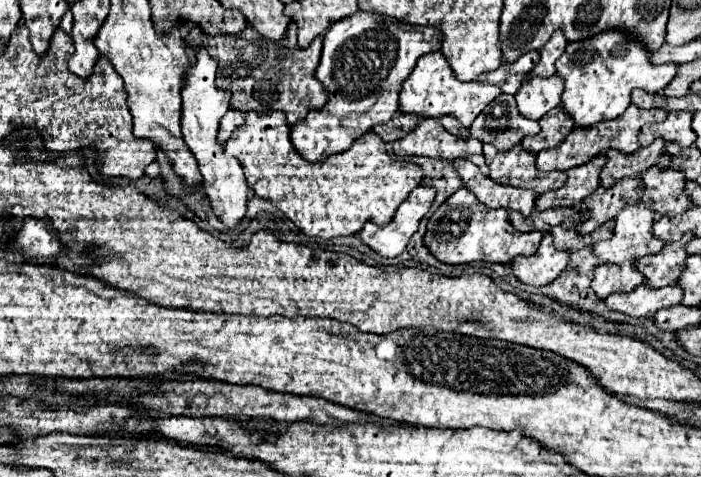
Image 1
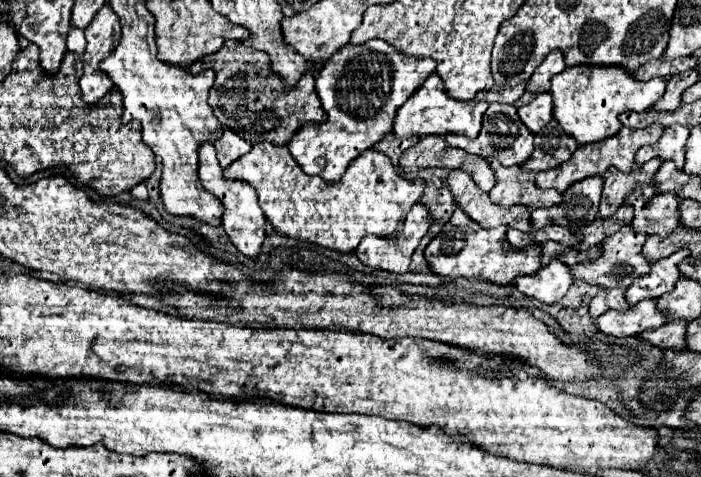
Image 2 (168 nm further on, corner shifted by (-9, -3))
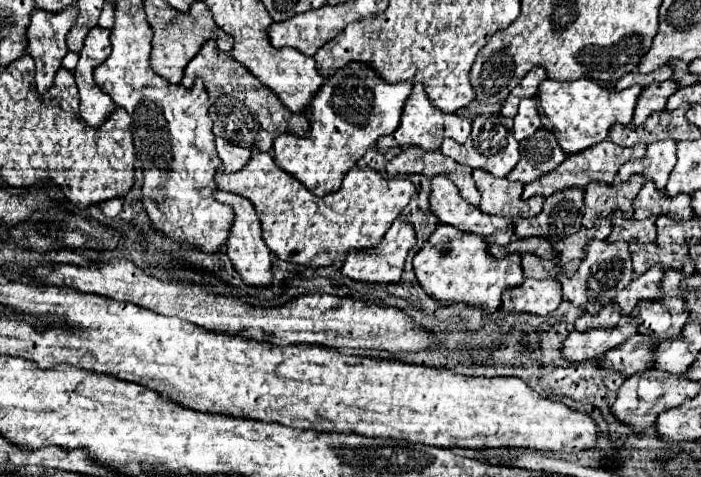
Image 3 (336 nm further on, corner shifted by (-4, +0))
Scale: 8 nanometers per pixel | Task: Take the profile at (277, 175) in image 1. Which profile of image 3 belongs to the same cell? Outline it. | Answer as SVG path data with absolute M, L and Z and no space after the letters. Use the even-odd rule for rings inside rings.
M254 151L250 163L236 173L216 173L214 177L216 187L222 191L230 191L236 195L246 197L258 215L258 221L262 225L262 239L266 247L276 253L278 259L290 261L296 265L306 267L342 267L342 261L346 261L348 253L352 249L362 251L376 247L384 233L390 229L392 221L402 213L402 209L408 205L410 197L414 195L414 185L408 179L384 179L380 173L372 169L350 169L342 181L342 187L336 193L330 193L326 197L316 197L310 193L300 181L294 181L292 175L284 173L280 167L274 165L274 159L270 153Z

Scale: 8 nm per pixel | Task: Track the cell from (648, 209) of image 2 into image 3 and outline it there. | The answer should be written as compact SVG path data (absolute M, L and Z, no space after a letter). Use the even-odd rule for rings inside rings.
M622 213L612 215L612 233L608 235L608 241L634 241L634 243L654 243L656 241L656 217L648 217L642 221L626 219Z

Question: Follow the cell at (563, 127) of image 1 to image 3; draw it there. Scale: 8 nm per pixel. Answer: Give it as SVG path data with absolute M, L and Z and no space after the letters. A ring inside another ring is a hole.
M538 129L530 139L524 139L520 143L520 149L522 157L518 165L510 171L510 181L536 181L538 177L554 171L566 159L562 149L558 147L554 133L546 129Z

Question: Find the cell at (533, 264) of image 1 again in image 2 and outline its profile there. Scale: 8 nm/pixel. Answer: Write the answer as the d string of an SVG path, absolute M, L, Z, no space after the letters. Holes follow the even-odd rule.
M553 258L551 264L541 266L539 272L531 276L515 278L515 286L521 294L537 298L543 304L555 304L557 300L561 300L571 284L573 272L559 258Z

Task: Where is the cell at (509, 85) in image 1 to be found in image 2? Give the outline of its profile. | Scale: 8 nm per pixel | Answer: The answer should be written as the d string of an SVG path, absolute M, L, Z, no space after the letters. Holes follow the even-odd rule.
M515 84L515 88L493 88L493 90L481 90L477 92L477 100L487 100L487 102L507 102L513 104L515 100L519 100L525 92L525 84Z

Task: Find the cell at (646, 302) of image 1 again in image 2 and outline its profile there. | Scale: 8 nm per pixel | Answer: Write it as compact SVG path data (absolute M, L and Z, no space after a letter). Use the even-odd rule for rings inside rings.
M641 300L627 312L605 312L597 318L597 326L601 332L611 336L631 336L659 328L665 320L667 312L659 312L659 308L655 308L655 300Z

